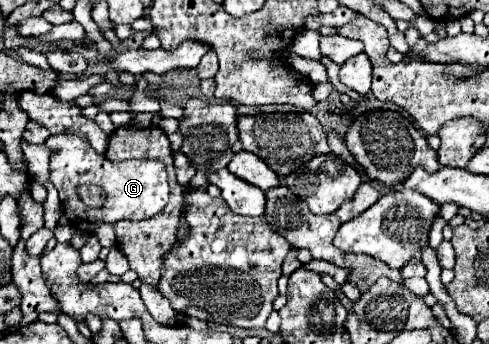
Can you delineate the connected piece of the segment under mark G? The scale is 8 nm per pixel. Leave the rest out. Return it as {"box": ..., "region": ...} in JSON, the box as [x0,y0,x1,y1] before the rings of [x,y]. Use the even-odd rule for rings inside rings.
{"box":[44,134,168,232],"region":[[[52,134],[44,146],[52,150],[50,156],[50,182],[60,194],[64,216],[72,222],[78,232],[94,232],[104,222],[118,220],[146,220],[158,214],[168,204],[168,182],[166,168],[160,160],[126,160],[126,162],[110,162],[102,154],[94,152],[92,146],[74,134]],[[96,184],[104,188],[108,194],[106,204],[102,208],[88,208],[78,198],[78,186]]]}

